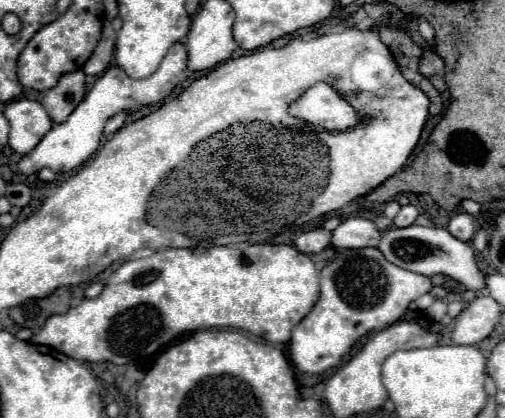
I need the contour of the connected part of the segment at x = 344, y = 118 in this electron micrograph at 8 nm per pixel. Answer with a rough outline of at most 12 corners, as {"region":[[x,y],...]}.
{"region":[[329,83],[309,87],[291,115],[327,131],[361,121]]}

